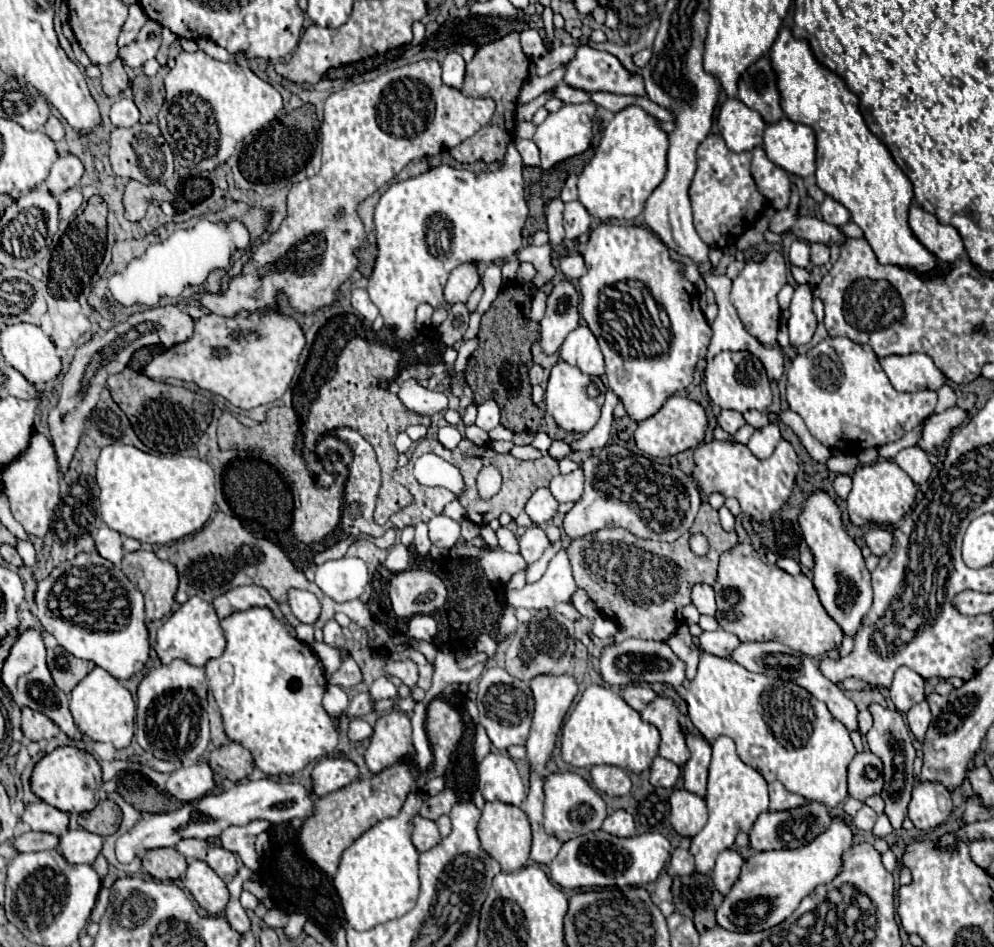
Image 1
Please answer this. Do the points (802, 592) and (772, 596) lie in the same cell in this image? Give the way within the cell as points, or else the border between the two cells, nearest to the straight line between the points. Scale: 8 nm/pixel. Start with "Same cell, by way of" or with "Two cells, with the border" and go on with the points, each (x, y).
Same cell, by way of (792, 591)

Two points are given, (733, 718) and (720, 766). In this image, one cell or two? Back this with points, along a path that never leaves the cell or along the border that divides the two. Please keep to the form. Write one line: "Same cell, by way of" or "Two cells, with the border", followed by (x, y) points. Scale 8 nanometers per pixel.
Two cells, with the border (711, 743), (721, 735), (732, 738), (735, 742), (735, 747), (737, 747), (738, 756), (746, 764), (755, 768), (766, 779), (767, 783)

